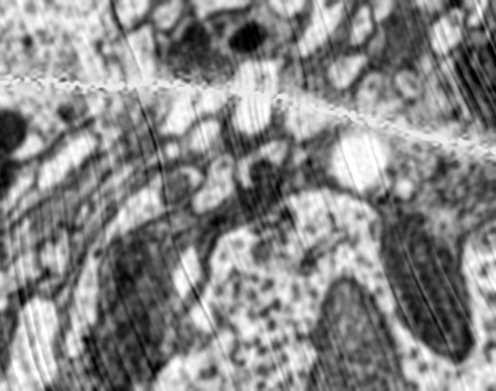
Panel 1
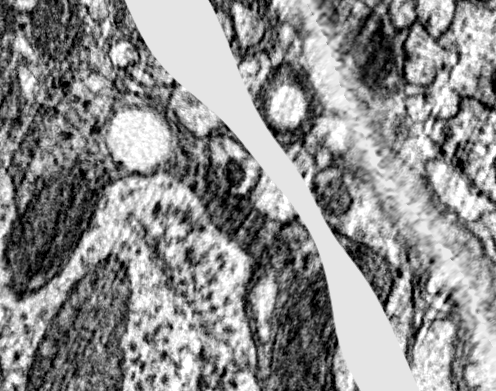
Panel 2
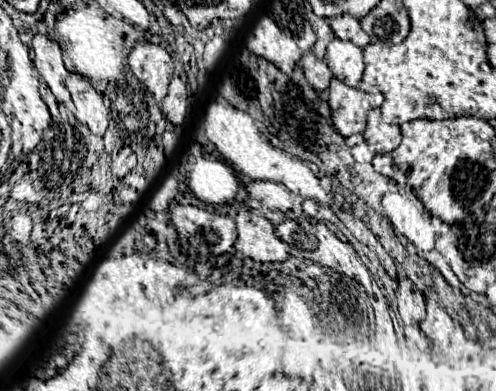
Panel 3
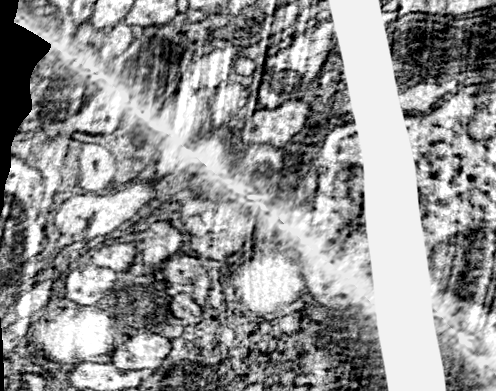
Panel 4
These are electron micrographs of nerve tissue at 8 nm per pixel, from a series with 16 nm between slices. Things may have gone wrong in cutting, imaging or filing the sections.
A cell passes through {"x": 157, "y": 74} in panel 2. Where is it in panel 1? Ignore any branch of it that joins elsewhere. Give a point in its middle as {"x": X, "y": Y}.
{"x": 369, "y": 87}

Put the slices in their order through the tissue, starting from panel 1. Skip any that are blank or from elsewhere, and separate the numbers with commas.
1, 4, 3, 2

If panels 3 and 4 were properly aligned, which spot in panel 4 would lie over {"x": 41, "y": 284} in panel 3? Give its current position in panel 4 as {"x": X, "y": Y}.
{"x": 297, "y": 377}

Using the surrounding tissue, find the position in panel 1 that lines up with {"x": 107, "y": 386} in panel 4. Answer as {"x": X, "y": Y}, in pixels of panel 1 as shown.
{"x": 485, "y": 0}

